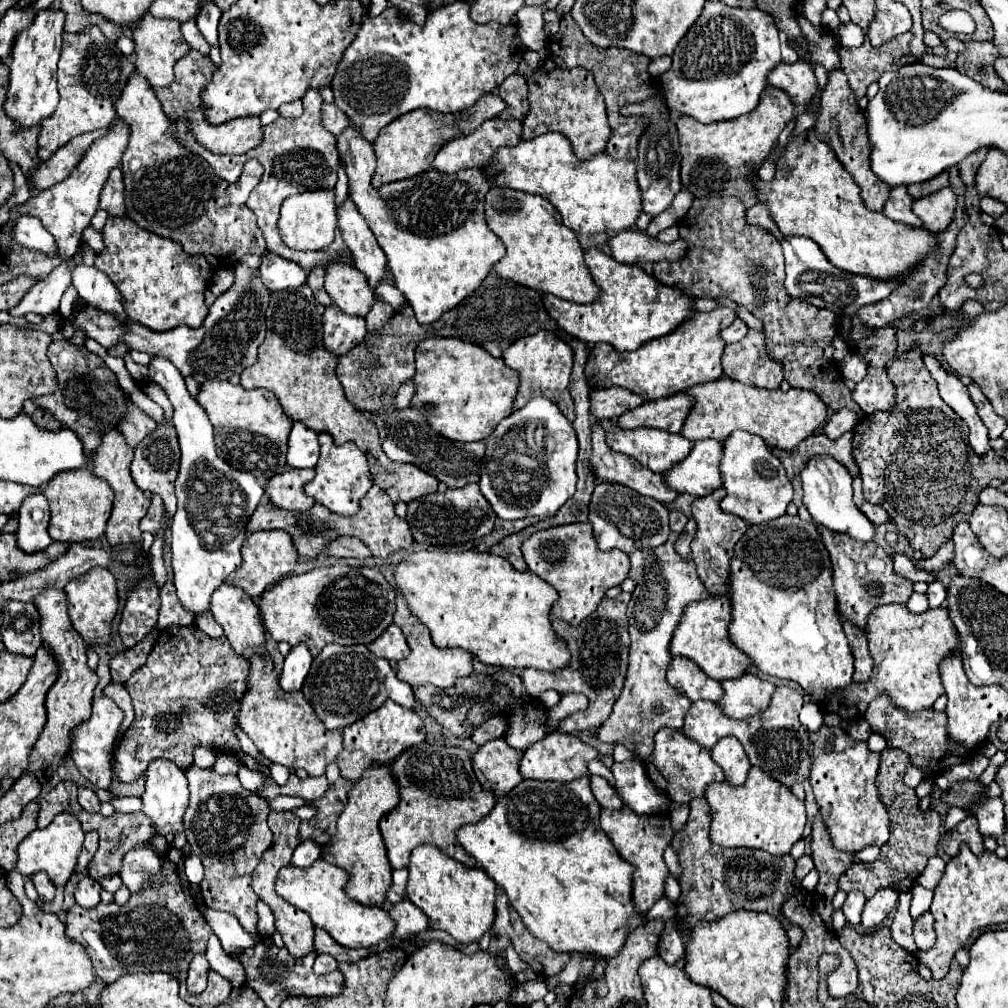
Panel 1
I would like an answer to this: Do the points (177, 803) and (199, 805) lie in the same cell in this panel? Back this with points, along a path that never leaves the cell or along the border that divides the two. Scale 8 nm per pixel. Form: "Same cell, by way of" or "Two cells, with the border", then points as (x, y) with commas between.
Two cells, with the border (186, 770), (186, 776), (188, 779), (188, 786), (190, 791), (189, 806), (187, 807), (183, 819), (185, 833), (188, 841), (187, 849)

